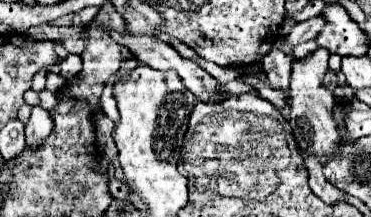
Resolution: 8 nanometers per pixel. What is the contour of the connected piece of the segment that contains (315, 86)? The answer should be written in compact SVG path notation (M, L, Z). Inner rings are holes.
M319 47L315 53L311 53L305 59L293 61L293 73L291 73L291 111L289 111L289 123L293 127L293 135L297 139L299 147L309 147L321 163L333 155L333 147L339 143L337 125L333 121L333 105L335 97L331 91L323 87L323 77L327 73L327 59L329 51Z

